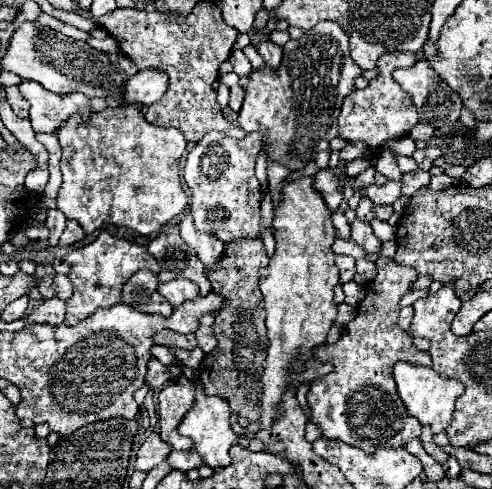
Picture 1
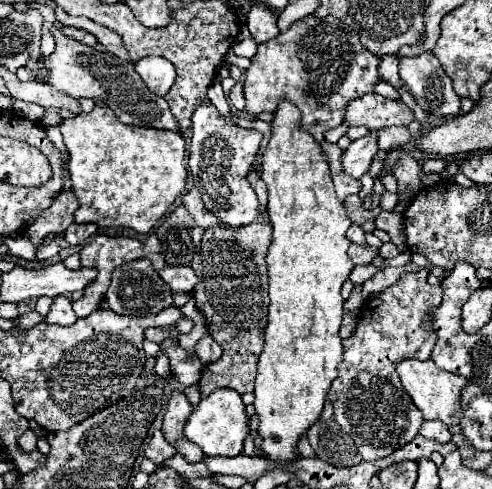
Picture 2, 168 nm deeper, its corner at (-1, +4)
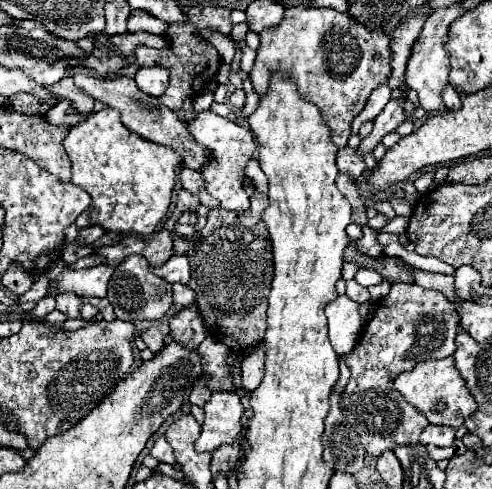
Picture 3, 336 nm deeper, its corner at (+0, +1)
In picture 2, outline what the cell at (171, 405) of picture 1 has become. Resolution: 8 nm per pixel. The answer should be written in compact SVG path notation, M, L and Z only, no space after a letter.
M173 391L169 397L169 403L167 403L167 413L163 417L161 431L163 431L165 439L177 449L177 453L181 453L187 461L195 463L195 461L201 461L203 451L197 443L191 443L183 435L183 427L189 419L191 411L193 411L193 405L189 403L189 399L181 391Z

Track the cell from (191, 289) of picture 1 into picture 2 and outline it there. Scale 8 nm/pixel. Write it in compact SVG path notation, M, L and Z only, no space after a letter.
M177 265L177 267L163 267L159 271L159 277L171 287L173 293L191 293L193 287L197 285L197 275L191 267L183 267L183 265Z

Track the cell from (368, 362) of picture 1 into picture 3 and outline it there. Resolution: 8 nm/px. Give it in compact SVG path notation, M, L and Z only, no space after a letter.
M392 284L388 298L376 306L374 317L364 326L354 350L346 356L352 376L340 400L348 424L360 436L362 446L372 458L394 450L396 444L418 442L428 420L394 390L394 380L400 372L412 370L422 360L452 356L456 352L454 340L458 328L460 316L456 306L442 292L418 284Z

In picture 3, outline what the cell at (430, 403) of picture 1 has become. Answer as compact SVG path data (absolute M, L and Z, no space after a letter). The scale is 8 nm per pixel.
M452 356L450 358L440 358L440 360L426 360L414 366L410 372L402 372L394 380L394 388L414 406L418 408L430 424L442 424L442 426L452 426L460 428L464 424L464 418L476 412L476 402L472 394L468 392L458 368L454 366Z

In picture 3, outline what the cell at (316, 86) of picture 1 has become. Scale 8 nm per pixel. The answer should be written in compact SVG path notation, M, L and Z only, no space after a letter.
M296 4L286 8L282 24L260 32L260 48L250 80L258 96L264 96L274 72L290 72L298 92L316 104L330 124L332 142L344 148L350 138L350 124L366 106L370 92L388 82L390 56L390 38L382 32L372 32L348 14L340 14L332 8Z

